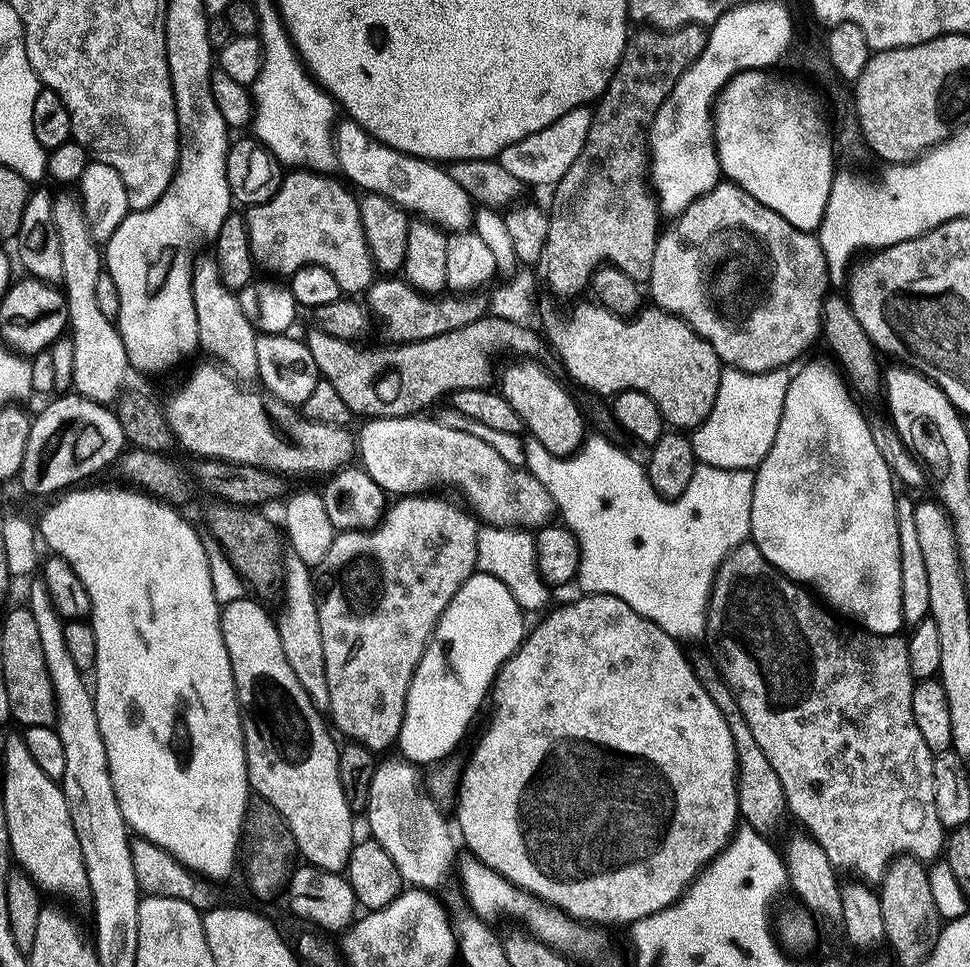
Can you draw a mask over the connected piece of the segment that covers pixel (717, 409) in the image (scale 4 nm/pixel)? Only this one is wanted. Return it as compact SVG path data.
M726 370L710 418L706 418L706 422L690 436L697 461L706 468L735 472L759 469L774 446L774 438L778 438L778 426L782 426L791 381L792 376L784 370L762 374Z

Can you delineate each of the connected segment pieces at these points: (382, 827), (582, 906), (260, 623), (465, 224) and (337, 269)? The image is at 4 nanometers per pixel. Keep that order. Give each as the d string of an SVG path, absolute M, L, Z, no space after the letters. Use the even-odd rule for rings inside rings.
M384 758L377 763L373 786L370 787L366 820L369 830L372 831L371 839L380 844L382 850L390 854L390 858L394 858L394 866L398 866L398 874L402 874L405 885L416 890L437 890L436 888L447 882L448 875L454 872L458 864L457 837L454 835L453 825L450 820L448 825L447 818L440 813L441 805L426 791L425 777L424 780L420 777L421 769L403 758L388 759L392 758Z
M587 594L579 598L581 600L573 604L562 605L557 612L549 611L543 617L545 620L533 632L531 629L527 633L516 655L500 669L494 685L496 713L472 752L472 764L466 765L464 772L462 768L458 780L455 823L475 859L481 860L504 880L509 880L515 888L529 892L543 904L564 913L568 919L605 929L615 924L635 926L654 914L673 908L695 884L700 873L732 843L742 824L737 780L739 758L730 726L722 710L710 698L693 661L688 661L687 654L680 649L683 648L681 641L654 626L654 622L642 618L642 614L630 610L630 606L618 598Z
M245 598L223 605L220 625L226 650L230 654L236 693L244 718L244 745L251 791L255 795L257 792L261 796L260 800L272 807L284 820L299 854L301 852L308 859L305 861L311 867L327 872L347 873L348 864L352 861L352 849L358 837L356 828L352 825L354 815L347 804L342 778L339 777L341 749L336 746L337 737L330 731L329 721L320 717L323 716L321 709L316 707L310 694L306 694L302 682L298 682L298 674L294 674L294 669L286 658L280 637L280 624L272 621L271 614L258 601Z
M342 124L335 129L334 139L339 169L349 185L355 186L364 194L382 194L413 217L439 224L449 234L466 232L473 227L474 201L466 194L466 190L462 190L462 186L458 186L458 182L454 182L454 178L450 178L445 167L431 160L419 160L417 156L394 150L378 142L365 128L359 128L356 124Z
M292 170L287 173L282 182L282 186L278 190L278 194L274 194L274 198L270 198L270 202L258 205L257 208L248 208L246 212L246 219L248 222L248 229L250 230L250 246L252 247L252 257L256 259L256 267L261 273L269 272L267 274L272 278L282 278L278 276L285 276L291 278L296 272L302 270L304 267L324 267L334 274L334 278L338 280L338 286L344 294L356 294L352 292L360 292L360 294L367 293L368 289L378 280L378 269L376 264L372 261L370 254L370 246L366 242L366 230L362 228L362 214L360 213L360 201L357 193L343 179L338 180L328 174L321 174L318 172L305 172L303 170Z

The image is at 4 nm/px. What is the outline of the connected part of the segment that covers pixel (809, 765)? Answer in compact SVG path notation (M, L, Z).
M745 542L724 559L718 570L712 587L712 600L708 604L708 626L711 635L716 635L716 640L728 659L726 680L735 693L736 702L753 731L755 741L781 778L791 815L796 815L804 823L803 831L816 840L822 850L826 850L826 858L830 858L836 869L841 873L853 872L876 886L883 881L888 865L893 860L899 860L901 856L912 856L921 862L936 862L945 855L946 829L938 818L938 807L935 805L937 757L930 746L926 746L926 738L922 738L922 733L918 731L918 722L914 722L914 690L917 681L912 679L907 639L903 635L873 636L871 632L856 630L847 640L840 633L841 621L827 607L816 608L815 603L817 601L809 589L780 575L770 566L770 562L766 562L766 558L762 558L762 550L758 550L751 542Z

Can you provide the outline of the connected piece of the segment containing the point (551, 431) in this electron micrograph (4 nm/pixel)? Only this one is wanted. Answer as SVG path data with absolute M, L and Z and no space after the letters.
M526 359L512 363L516 364L510 365L504 372L502 395L506 402L517 411L531 439L542 442L550 454L572 456L586 439L584 416L575 398L543 368L543 363Z

